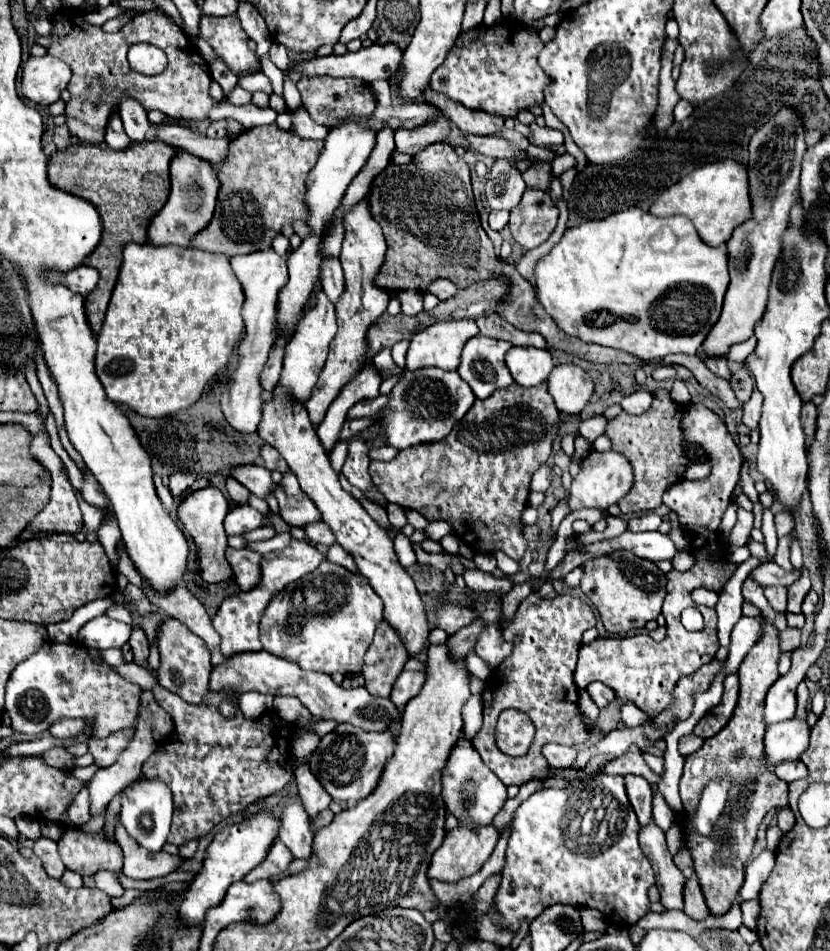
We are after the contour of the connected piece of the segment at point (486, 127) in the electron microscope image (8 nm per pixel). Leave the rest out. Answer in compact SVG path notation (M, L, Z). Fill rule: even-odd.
M430 88L424 94L426 94L424 100L430 102L430 106L440 110L448 120L452 120L466 134L494 136L494 134L500 134L506 128L512 128L512 130L520 132L526 138L530 134L530 128L520 124L514 118L510 120L510 118L500 118L498 114L484 114L482 110L468 110L466 106L460 106L460 102L452 102L450 98L434 94Z

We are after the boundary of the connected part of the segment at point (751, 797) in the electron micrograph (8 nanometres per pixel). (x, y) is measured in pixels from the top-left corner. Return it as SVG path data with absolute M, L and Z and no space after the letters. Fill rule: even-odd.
M764 622L764 636L762 640L746 654L744 662L740 664L738 676L740 676L740 700L734 710L734 716L730 722L720 730L716 736L704 741L703 746L694 754L685 758L684 774L680 778L680 796L686 808L688 818L696 814L696 806L700 800L700 794L704 786L722 776L732 778L732 790L726 798L726 808L722 816L718 818L714 832L710 836L696 834L692 828L688 828L688 840L686 846L694 860L694 870L700 880L700 888L706 900L706 906L712 916L724 916L738 890L744 884L744 862L752 854L752 846L756 840L758 824L762 822L764 814L772 808L784 808L788 806L788 784L780 780L776 774L764 770L766 754L764 754L764 698L768 688L778 680L778 632Z

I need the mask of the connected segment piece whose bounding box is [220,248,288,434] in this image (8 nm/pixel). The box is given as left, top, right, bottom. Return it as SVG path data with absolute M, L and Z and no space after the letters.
M272 248L230 258L230 264L232 264L236 278L240 280L240 284L244 288L244 294L246 294L246 302L242 306L244 336L238 344L238 356L240 356L238 368L234 370L232 378L228 380L228 384L220 396L220 406L226 416L226 422L234 430L238 430L242 434L250 434L250 432L256 432L256 426L262 418L264 400L260 398L260 394L262 394L260 372L262 372L262 368L268 360L268 354L272 350L272 344L274 344L276 298L278 298L280 286L284 286L284 282L288 282L288 270L286 270L286 260L282 256L278 256Z

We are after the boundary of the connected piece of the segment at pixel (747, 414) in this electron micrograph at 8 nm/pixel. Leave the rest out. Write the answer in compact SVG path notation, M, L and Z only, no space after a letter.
M754 390L752 398L744 404L744 416L742 416L742 424L748 426L750 430L758 428L758 420L760 420L760 410L762 410L762 394L758 390Z

